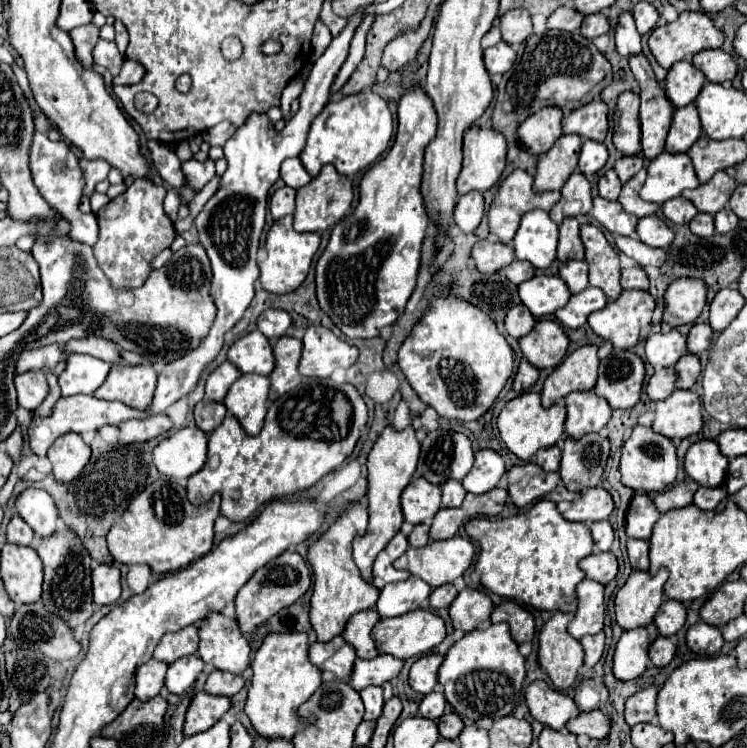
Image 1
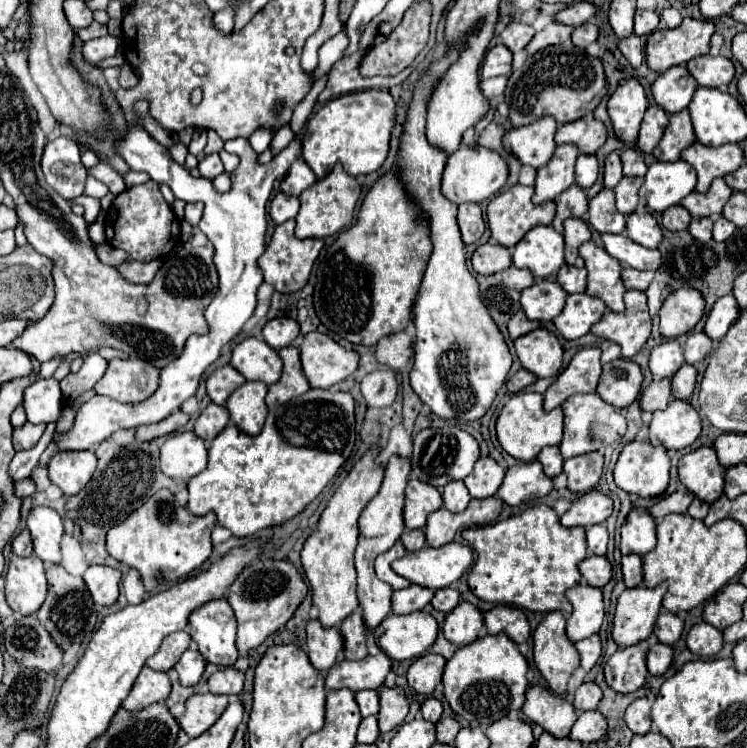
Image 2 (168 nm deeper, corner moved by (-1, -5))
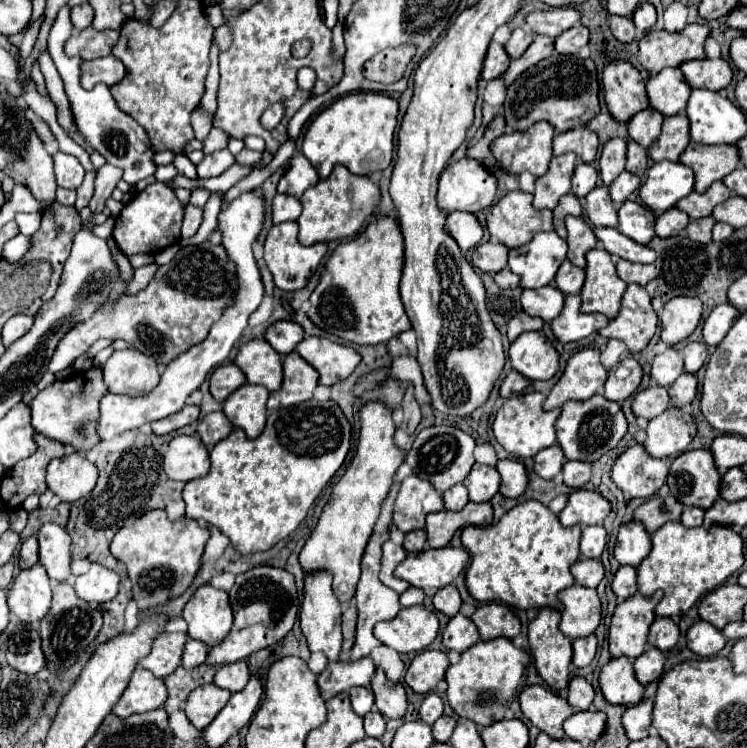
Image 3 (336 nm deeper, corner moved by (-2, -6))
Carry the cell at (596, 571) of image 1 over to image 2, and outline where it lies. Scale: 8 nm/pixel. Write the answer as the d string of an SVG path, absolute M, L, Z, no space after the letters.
M590 555L578 565L578 569L592 587L604 587L612 579L612 565L606 557Z

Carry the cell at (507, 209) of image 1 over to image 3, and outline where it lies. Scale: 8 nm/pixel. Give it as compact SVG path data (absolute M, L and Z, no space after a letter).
M513 190L507 192L499 202L495 202L489 210L487 210L487 230L493 238L497 238L501 244L505 244L507 248L519 248L527 242L533 240L533 236L537 232L551 232L553 230L553 222L551 222L551 210L535 210L531 206L533 196L521 190Z

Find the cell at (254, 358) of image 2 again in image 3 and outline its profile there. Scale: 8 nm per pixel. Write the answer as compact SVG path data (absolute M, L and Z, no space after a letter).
M251 340L239 348L235 364L247 376L247 382L265 386L269 392L281 388L283 364L281 356L271 348L267 340Z

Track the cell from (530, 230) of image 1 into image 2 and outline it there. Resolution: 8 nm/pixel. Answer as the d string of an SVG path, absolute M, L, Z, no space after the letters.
M536 225L514 247L512 261L516 267L530 269L536 277L550 277L564 263L564 239L552 225Z

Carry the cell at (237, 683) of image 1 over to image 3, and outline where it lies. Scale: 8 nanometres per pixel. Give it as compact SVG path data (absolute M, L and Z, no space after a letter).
M243 660L233 664L223 664L215 672L215 684L229 692L239 692L247 684L247 680L249 680L249 670Z

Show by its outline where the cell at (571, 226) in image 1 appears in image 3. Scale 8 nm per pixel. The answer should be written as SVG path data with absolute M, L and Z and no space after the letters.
M567 216L565 226L567 226L567 232L569 232L569 236L567 236L567 244L569 244L567 258L575 266L585 268L585 252L595 248L597 236L593 234L593 228L589 226L589 222L585 218Z

